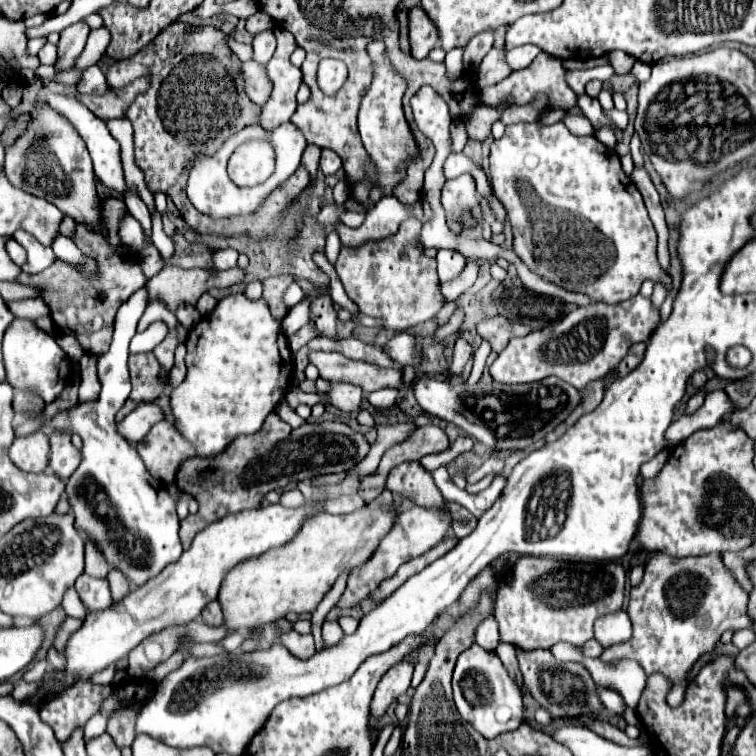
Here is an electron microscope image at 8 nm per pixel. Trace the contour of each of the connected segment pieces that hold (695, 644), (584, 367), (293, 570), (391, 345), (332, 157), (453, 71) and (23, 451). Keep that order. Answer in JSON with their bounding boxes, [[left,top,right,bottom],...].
[[600,553,754,707],[490,295,662,389],[218,495,412,631],[382,331,420,365],[320,149,342,175],[444,47,464,77],[10,431,48,473]]

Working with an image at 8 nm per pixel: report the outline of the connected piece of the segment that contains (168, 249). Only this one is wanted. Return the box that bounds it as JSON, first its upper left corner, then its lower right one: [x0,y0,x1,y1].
[152,231,172,259]

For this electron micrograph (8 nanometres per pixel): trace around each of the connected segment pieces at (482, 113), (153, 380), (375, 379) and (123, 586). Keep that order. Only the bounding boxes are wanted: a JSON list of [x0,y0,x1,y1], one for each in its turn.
[[466,107,502,141],[116,353,162,419],[308,351,402,395],[108,571,130,601]]

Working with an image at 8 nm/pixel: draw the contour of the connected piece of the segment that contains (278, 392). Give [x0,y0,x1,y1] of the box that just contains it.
[170,293,292,457]

